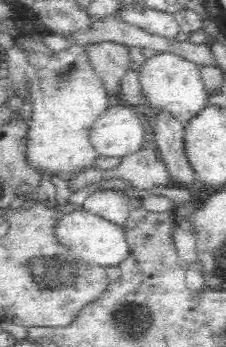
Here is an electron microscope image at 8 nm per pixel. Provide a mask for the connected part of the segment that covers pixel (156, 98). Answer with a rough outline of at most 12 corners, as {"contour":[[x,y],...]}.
{"contour":[[157,53],[140,66],[143,97],[187,124],[208,105],[197,65]]}

